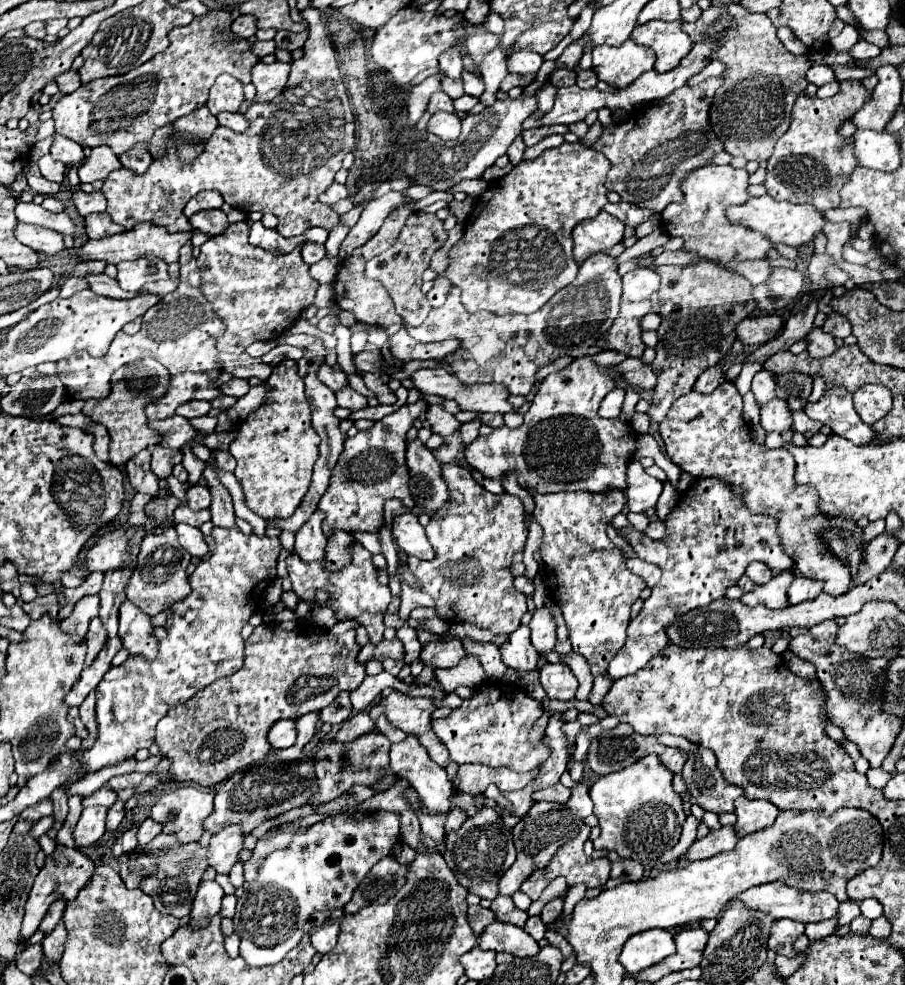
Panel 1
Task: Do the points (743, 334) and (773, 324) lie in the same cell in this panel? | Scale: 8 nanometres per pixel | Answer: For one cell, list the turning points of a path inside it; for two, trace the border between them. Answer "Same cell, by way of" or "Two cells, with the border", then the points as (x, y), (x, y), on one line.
Same cell, by way of (758, 329)

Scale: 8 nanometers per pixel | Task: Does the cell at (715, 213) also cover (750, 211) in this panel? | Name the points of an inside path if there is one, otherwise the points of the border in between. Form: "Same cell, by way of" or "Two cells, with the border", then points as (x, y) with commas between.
Two cells, with the border (750, 197), (744, 204), (732, 205), (726, 209), (728, 221), (731, 224), (740, 224), (749, 230), (760, 232), (774, 245)

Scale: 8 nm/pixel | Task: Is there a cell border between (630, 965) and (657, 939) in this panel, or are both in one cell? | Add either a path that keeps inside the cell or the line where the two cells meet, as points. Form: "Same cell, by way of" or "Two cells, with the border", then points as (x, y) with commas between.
Same cell, by way of (644, 950)

